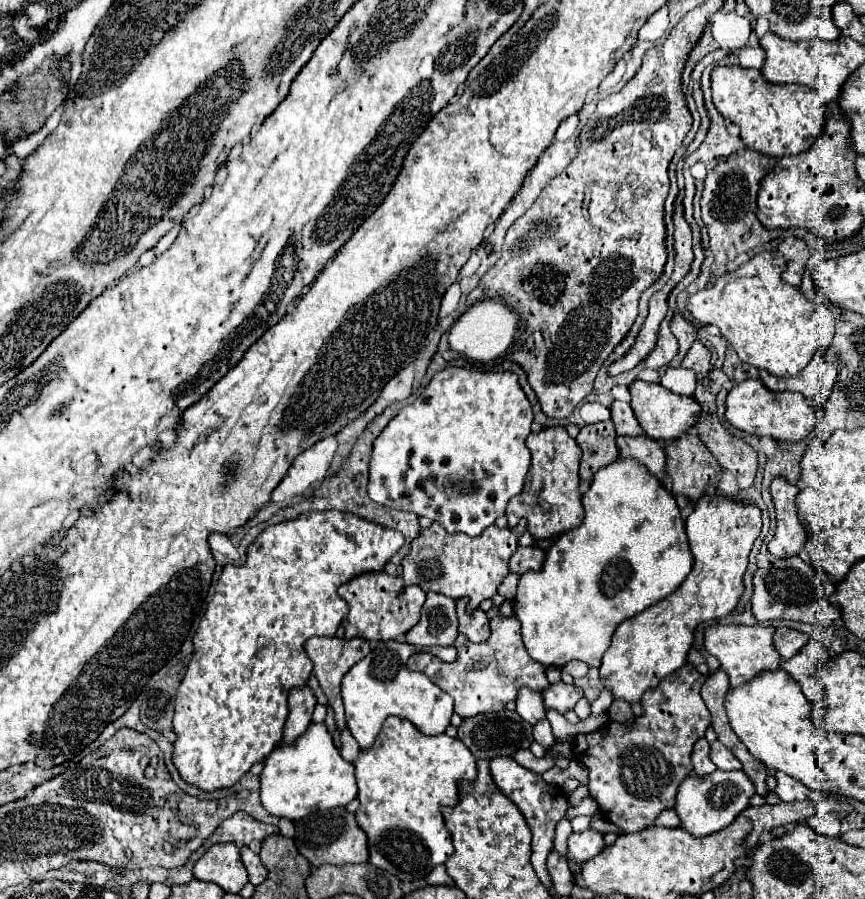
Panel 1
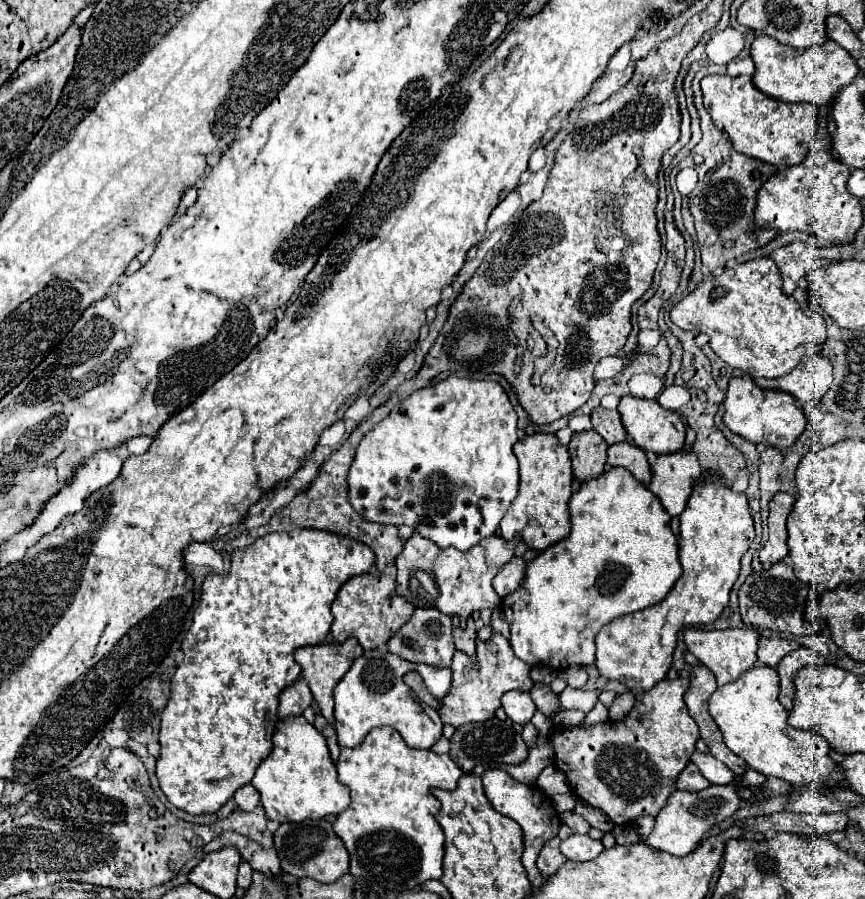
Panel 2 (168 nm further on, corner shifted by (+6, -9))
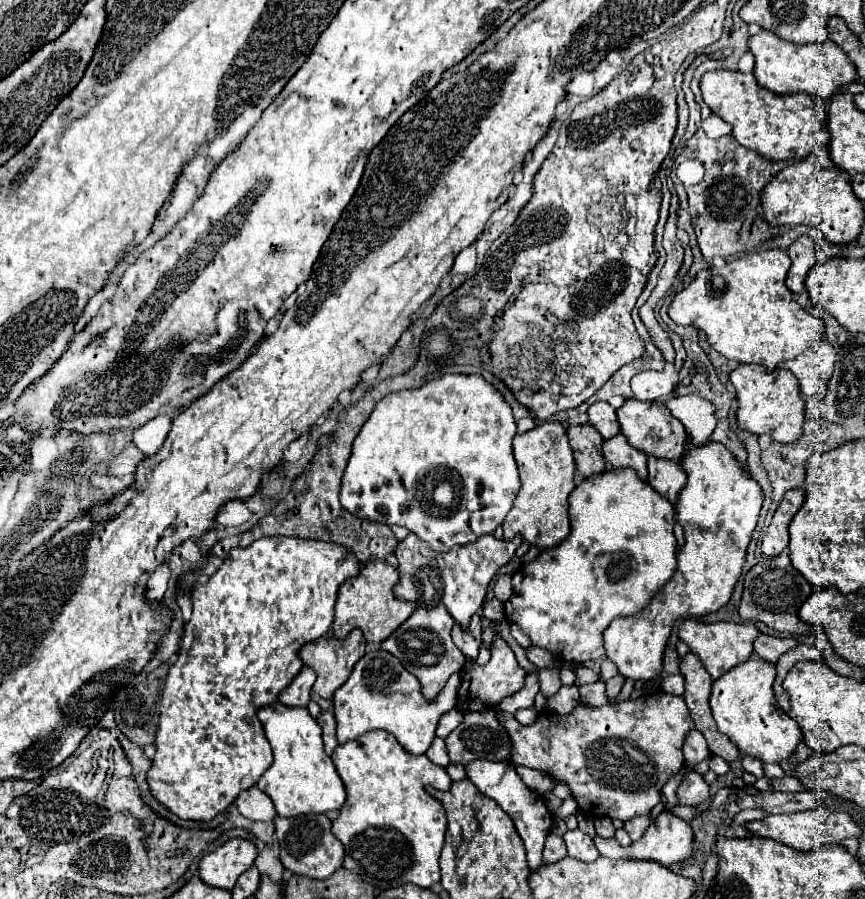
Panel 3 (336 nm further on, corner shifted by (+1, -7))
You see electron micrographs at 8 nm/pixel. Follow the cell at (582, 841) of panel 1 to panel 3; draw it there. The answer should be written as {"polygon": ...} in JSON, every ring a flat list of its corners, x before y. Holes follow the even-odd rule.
{"polygon":[[580,829,566,831,564,841,566,841,570,857,580,859,580,861,594,861,594,859,598,859,598,851,594,847,594,841,586,833,582,833]]}

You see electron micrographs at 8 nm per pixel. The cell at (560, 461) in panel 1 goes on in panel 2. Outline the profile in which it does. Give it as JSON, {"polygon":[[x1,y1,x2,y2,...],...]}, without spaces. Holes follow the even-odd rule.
{"polygon":[[533,433,519,439,513,445,513,453,519,459,521,489,517,499,509,505,505,517,501,519,501,535,511,541,515,533,521,533,523,541,537,551,551,547,565,539,571,531,569,521,569,497,571,497,571,457,567,447,559,443,553,433]]}

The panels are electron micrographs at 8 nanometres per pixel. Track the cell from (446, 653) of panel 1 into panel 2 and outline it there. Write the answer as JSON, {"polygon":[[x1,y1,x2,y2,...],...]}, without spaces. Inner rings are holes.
{"polygon":[[381,649,365,651,363,655,355,659,351,669,345,673,345,677,337,683,333,691,335,729,337,729,339,745,357,747,373,727,391,725,401,733,401,737,409,747,431,749,431,745,441,739,443,723,435,723,433,719,429,719,423,707,411,697,411,689,403,683,403,675,409,671,417,671,423,677,425,687,443,687,443,693,447,693,447,687,451,687,451,669,435,669,429,665,409,663,405,659,399,659,397,655,385,657,391,653],[363,655,377,655,377,657,363,657]]}

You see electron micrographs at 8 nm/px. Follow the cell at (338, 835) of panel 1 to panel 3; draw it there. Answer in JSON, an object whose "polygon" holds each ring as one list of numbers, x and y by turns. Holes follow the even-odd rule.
{"polygon":[[300,815,300,817,276,817,276,837,280,845,280,861,282,865,296,873,306,875,310,879,328,879,336,869,342,867,344,847,332,835,332,823,326,815]]}

